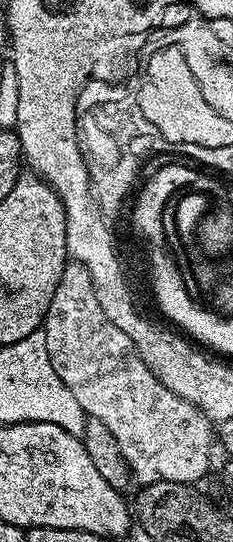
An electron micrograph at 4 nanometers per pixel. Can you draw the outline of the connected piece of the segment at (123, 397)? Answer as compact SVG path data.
M70 263L62 271L62 279L58 279L58 291L54 291L54 299L46 311L42 328L46 335L46 355L50 355L50 363L58 379L70 387L70 395L78 399L88 417L102 419L102 423L106 423L110 435L114 435L118 448L122 450L133 478L141 486L159 481L187 485L200 483L208 473L212 445L214 449L214 423L197 405L167 389L156 378L154 371L150 371L142 355L138 355L129 337L118 331L110 319L106 319L106 311L102 311L98 303L90 271L86 271L84 265Z

